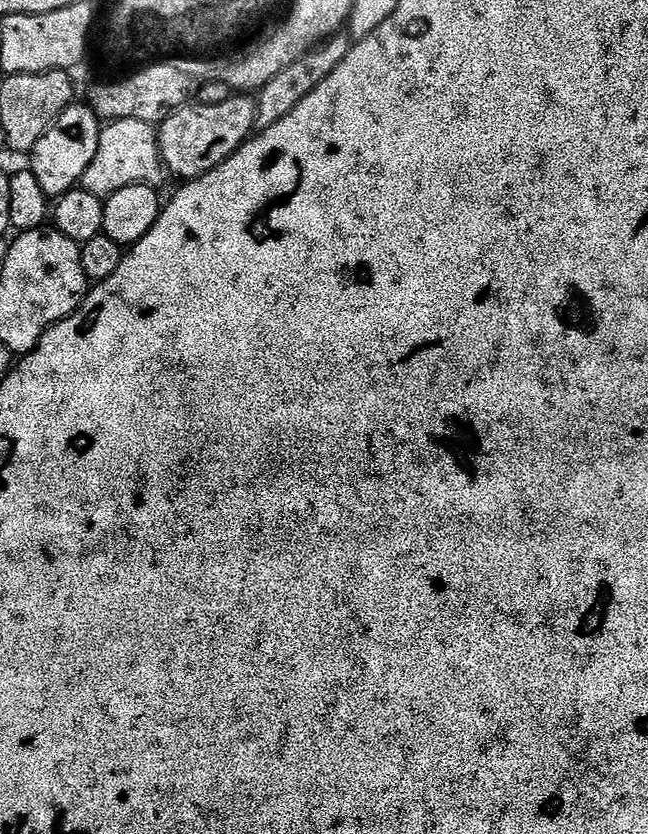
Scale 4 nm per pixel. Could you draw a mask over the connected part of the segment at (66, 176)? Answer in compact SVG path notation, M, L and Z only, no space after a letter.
M79 102L73 103L59 118L38 138L38 146L30 153L30 171L38 178L38 186L49 198L59 198L71 192L83 181L94 154L98 154L100 129L102 122L91 107Z

